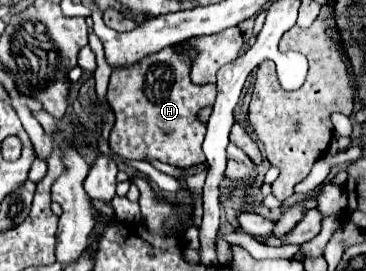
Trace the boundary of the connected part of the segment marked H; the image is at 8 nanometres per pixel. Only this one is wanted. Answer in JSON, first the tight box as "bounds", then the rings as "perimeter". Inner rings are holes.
{"bounds":[107,47,217,169],"perimeter":[[[165,47],[153,55],[143,57],[141,61],[129,67],[117,67],[117,71],[111,73],[109,91],[107,91],[109,103],[115,111],[115,125],[109,137],[111,151],[115,151],[125,161],[155,157],[179,169],[189,169],[189,167],[205,163],[205,155],[201,151],[205,125],[197,119],[197,113],[203,107],[213,105],[217,89],[215,85],[193,85],[189,77],[189,69],[191,69],[191,59],[183,47]]]}

